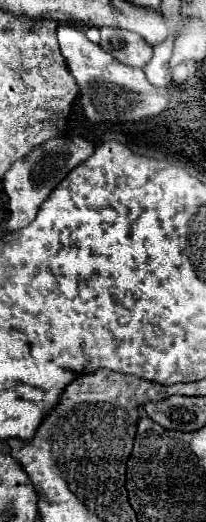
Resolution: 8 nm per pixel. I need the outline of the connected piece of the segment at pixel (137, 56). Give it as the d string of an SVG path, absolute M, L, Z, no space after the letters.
M117 27L101 29L101 47L117 61L133 69L143 69L153 55L153 49L143 37L137 37L137 33L129 33Z

